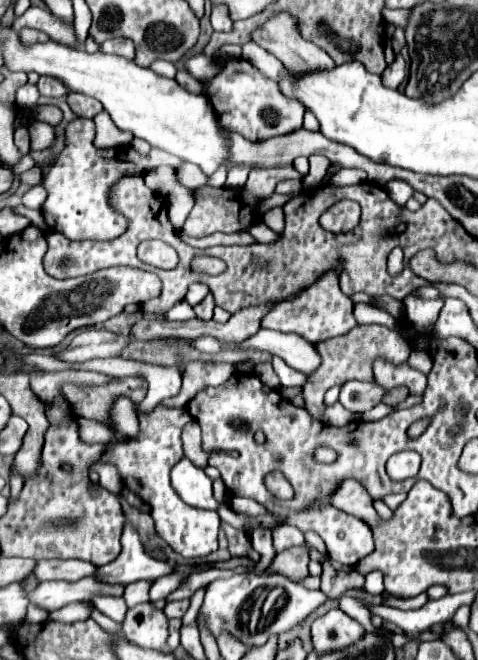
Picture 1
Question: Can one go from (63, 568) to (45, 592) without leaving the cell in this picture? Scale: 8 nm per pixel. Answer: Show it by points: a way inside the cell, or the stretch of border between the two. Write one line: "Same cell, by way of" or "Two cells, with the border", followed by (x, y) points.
Two cells, with the border (39, 582), (51, 580), (74, 582), (79, 581), (84, 577), (91, 576)

